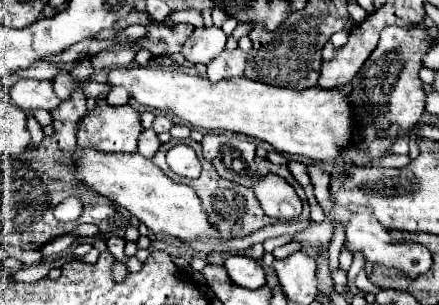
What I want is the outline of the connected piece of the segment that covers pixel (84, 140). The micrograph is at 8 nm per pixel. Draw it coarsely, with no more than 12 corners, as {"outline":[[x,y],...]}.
{"outline":[[99,102],[77,128],[77,146],[137,152],[139,112]]}

